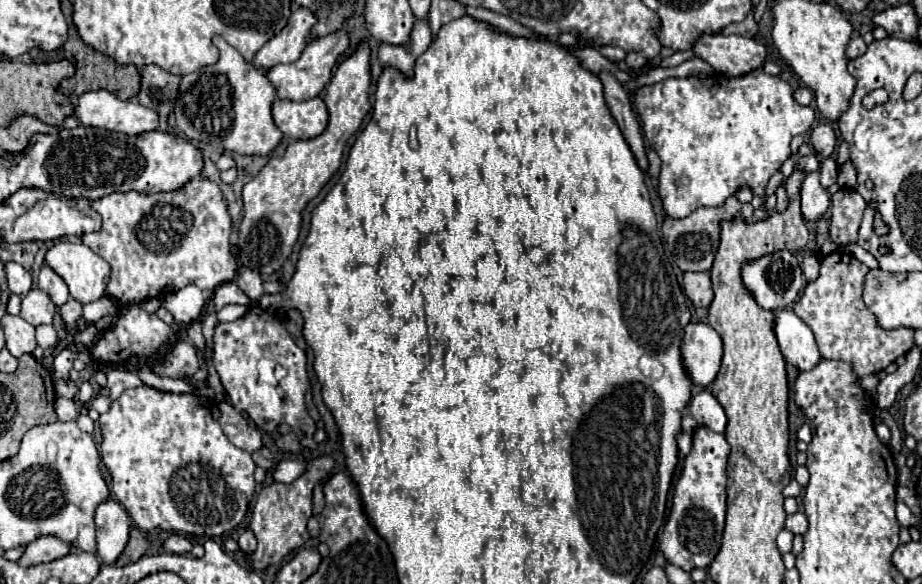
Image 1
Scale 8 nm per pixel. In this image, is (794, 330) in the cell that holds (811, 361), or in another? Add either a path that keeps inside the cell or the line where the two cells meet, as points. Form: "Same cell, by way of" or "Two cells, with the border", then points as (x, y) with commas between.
Same cell, by way of (799, 347)

